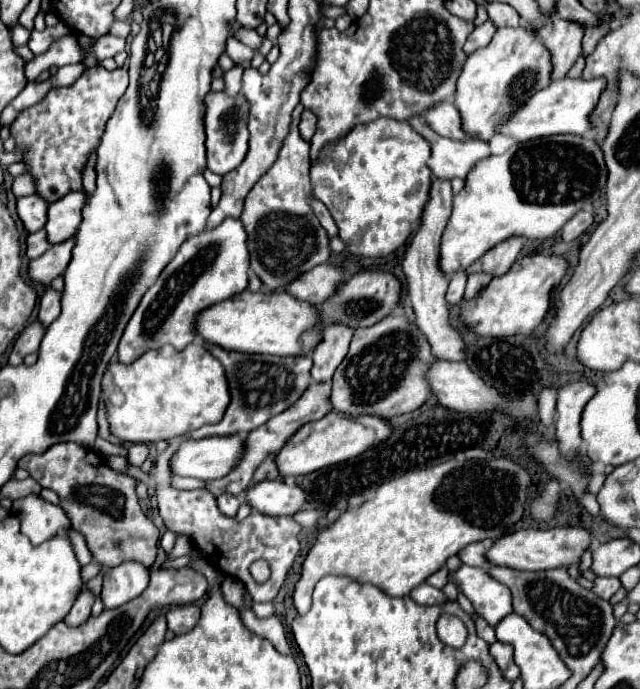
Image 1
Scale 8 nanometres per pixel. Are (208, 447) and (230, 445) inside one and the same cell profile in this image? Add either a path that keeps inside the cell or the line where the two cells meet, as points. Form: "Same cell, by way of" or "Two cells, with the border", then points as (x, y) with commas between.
Same cell, by way of (219, 447)

